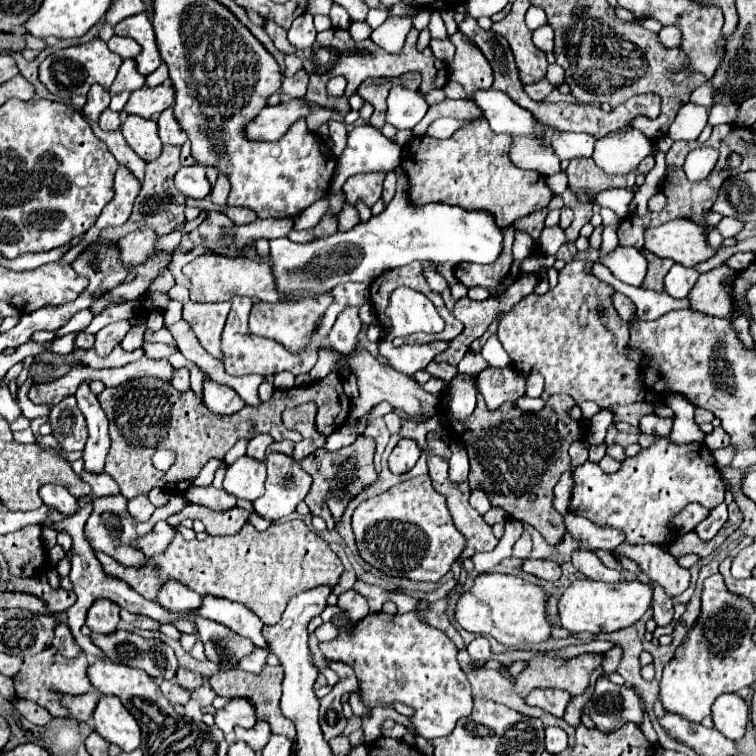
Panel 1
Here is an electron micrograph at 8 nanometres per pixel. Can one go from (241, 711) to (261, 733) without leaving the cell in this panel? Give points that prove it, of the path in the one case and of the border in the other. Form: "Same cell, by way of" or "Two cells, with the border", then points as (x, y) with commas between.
Two cells, with the border (234, 733), (234, 729), (236, 729), (236, 727), (253, 728), (253, 726), (255, 726), (255, 724), (258, 721)

